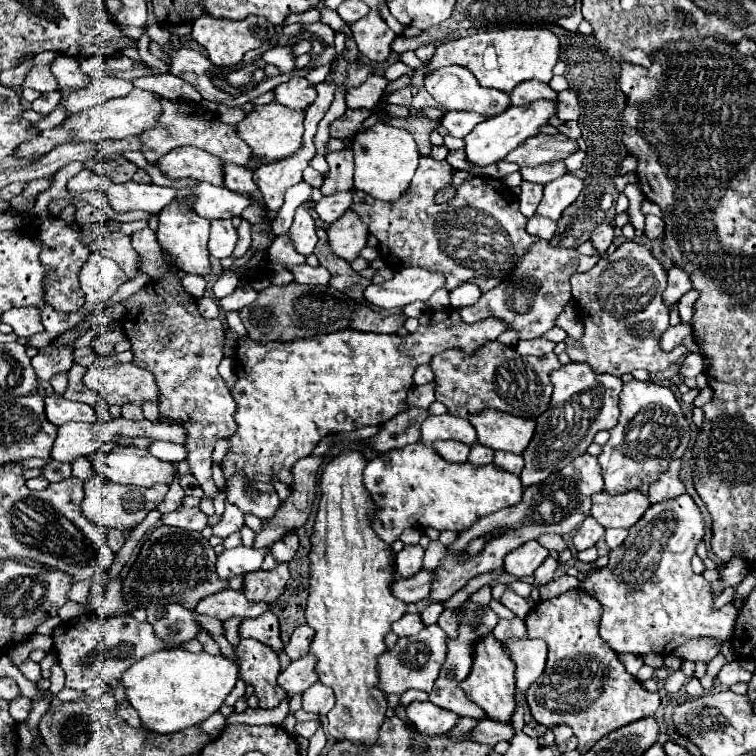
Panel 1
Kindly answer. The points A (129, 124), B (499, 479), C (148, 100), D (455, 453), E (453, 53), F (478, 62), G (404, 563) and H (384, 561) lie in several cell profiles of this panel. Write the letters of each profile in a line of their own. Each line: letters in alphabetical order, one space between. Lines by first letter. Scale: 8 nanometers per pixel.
A C
B
D
E F
G
H

